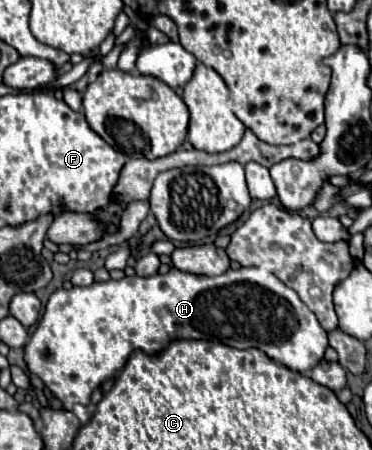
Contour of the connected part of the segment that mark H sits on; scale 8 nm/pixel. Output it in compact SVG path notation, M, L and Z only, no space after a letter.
M172 268L168 274L156 274L150 278L132 276L94 282L88 288L74 286L70 290L56 290L46 304L46 312L34 336L26 344L26 366L46 384L52 396L62 402L62 410L72 410L74 404L88 406L92 390L104 380L118 376L134 350L156 354L172 340L180 338L212 340L232 348L260 348L272 360L300 374L314 368L328 348L326 330L318 324L314 312L272 272L262 268L230 268L220 276L202 276Z

